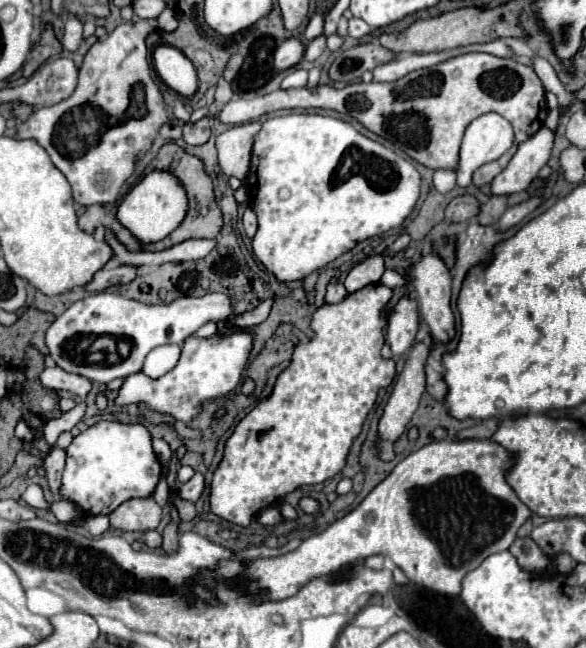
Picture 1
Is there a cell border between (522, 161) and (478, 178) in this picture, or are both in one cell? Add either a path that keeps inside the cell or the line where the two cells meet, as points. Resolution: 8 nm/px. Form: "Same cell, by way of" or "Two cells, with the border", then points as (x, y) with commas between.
Two cells, with the border (490, 184), (507, 167), (509, 160), (515, 155), (515, 148)

